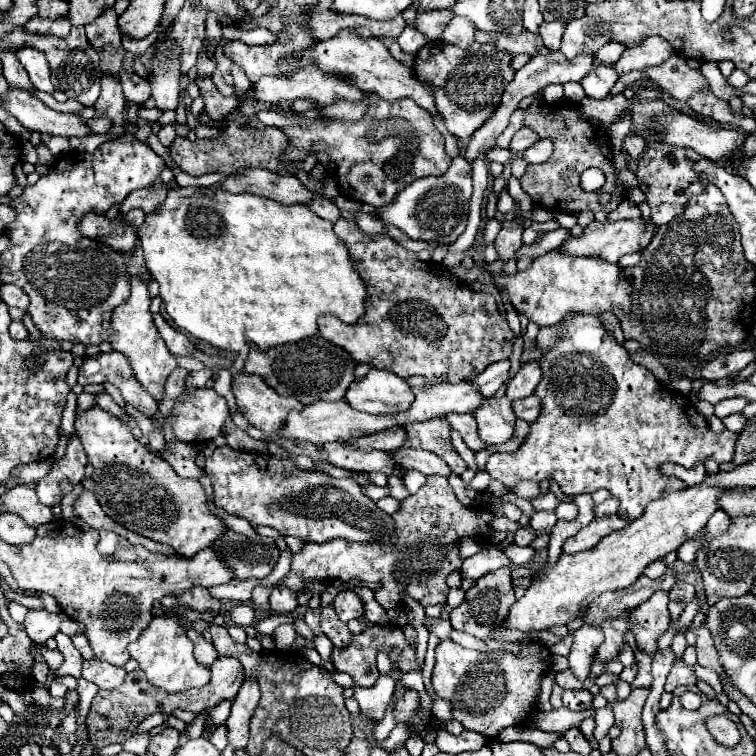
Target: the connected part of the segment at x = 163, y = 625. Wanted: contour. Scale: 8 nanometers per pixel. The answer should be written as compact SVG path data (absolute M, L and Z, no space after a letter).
M174 616L154 618L152 624L148 624L148 628L142 632L142 636L128 646L130 656L138 662L140 670L146 674L148 682L170 694L184 692L190 688L202 688L210 682L210 676L212 676L210 666L196 662L192 650L194 650L194 646L186 636L186 628L182 628L174 620Z

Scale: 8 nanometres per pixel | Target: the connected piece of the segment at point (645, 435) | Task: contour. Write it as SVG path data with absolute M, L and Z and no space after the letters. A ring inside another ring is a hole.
M576 314L556 326L540 328L536 342L546 350L540 360L542 380L534 390L534 396L540 398L542 412L530 424L530 432L516 452L496 452L486 462L486 472L494 480L500 480L506 488L524 478L532 478L536 482L554 480L560 484L562 492L570 496L592 494L600 488L608 488L610 494L620 500L620 514L628 516L630 522L640 516L648 502L682 490L680 480L660 474L660 464L674 462L682 466L696 466L708 458L714 458L716 462L732 460L738 434L728 428L712 432L704 416L696 412L686 396L676 390L662 390L656 376L646 366L632 362L628 350L614 340L600 318Z

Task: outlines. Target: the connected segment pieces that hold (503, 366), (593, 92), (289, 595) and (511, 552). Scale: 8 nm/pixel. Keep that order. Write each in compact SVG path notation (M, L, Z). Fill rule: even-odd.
M500 360L500 362L496 362L496 364L490 364L480 376L476 376L476 380L472 380L478 388L480 388L480 392L484 394L484 396L494 396L494 392L502 386L502 384L506 384L506 380L508 380L508 374L510 374L510 360Z
M598 64L592 68L590 74L586 74L580 84L586 92L586 96L602 100L608 96L610 88L614 86L614 82L618 80L618 72L614 70L612 64Z
M276 586L274 592L270 594L270 606L272 606L272 612L288 614L288 612L292 612L298 606L298 600L296 600L294 592Z
M513 543L507 548L504 548L504 554L512 560L512 564L516 564L516 566L526 566L526 564L532 560L532 556L534 556L534 548L530 548L530 546L520 548L520 546Z

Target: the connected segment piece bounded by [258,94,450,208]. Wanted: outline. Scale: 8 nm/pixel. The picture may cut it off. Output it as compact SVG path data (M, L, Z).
M370 94L370 100L374 112L368 112L358 122L332 118L308 120L298 112L286 116L272 110L258 112L258 118L266 126L276 126L288 136L288 148L280 156L282 164L298 164L304 162L310 152L326 152L334 162L334 178L342 196L380 208L388 204L388 200L394 200L394 196L414 180L444 174L450 166L450 158L432 116L418 108L418 104L412 100L386 102L376 94Z

